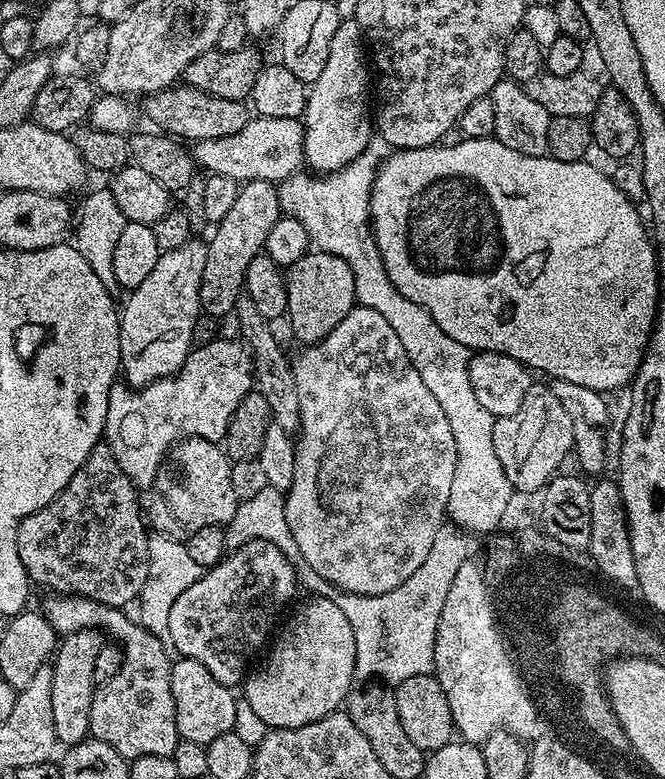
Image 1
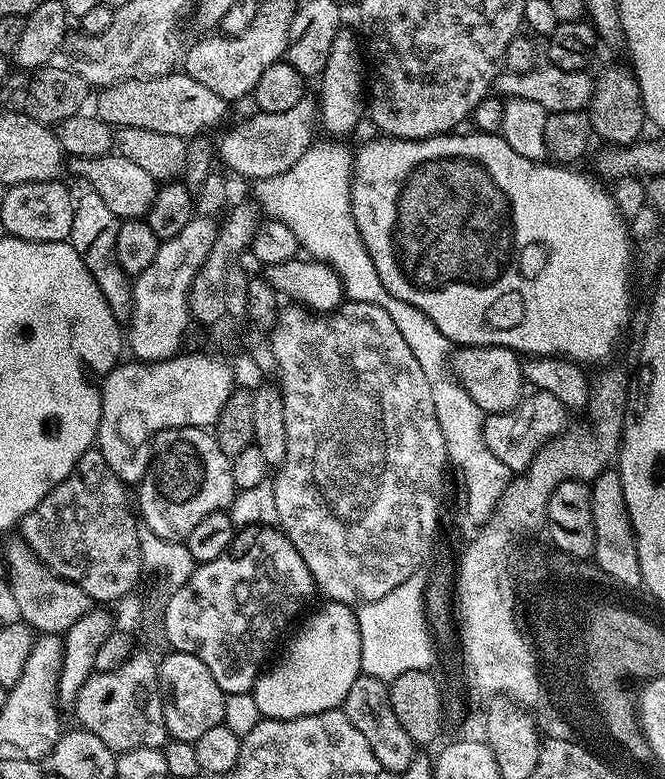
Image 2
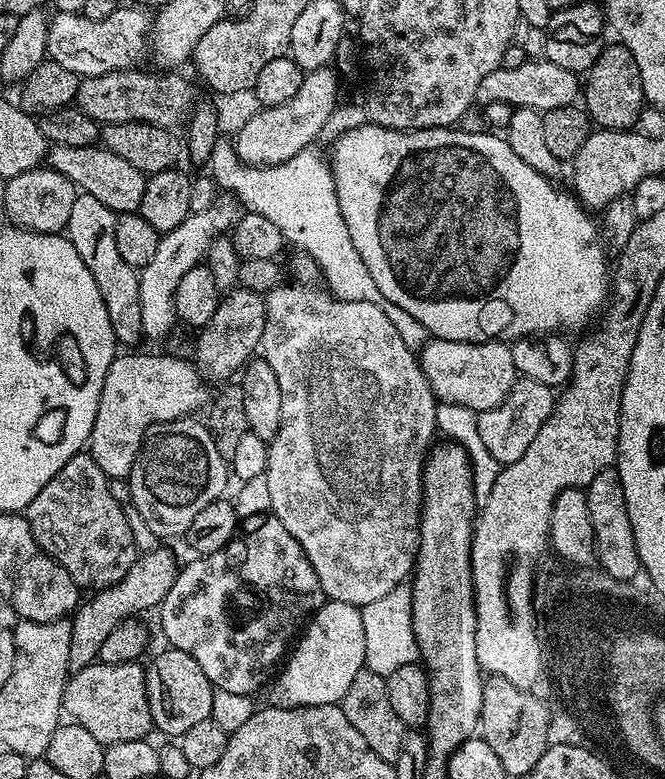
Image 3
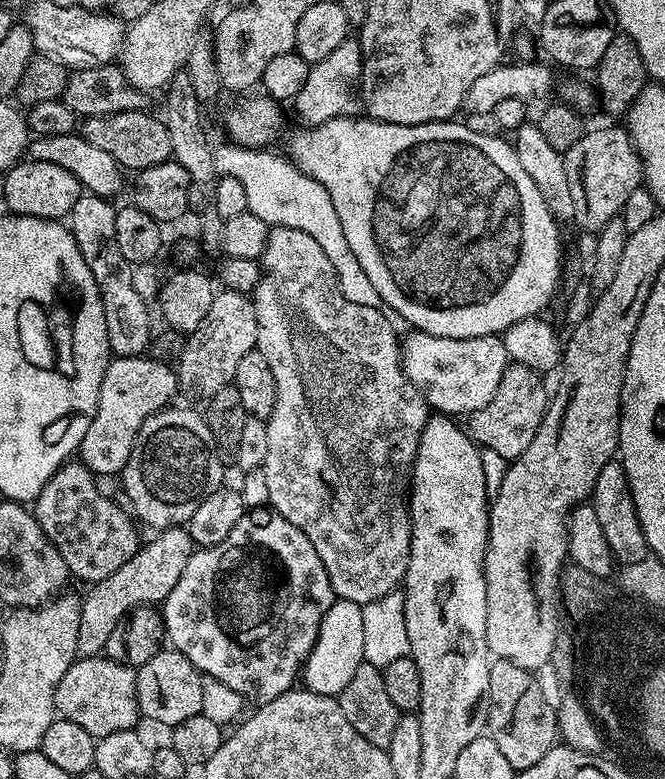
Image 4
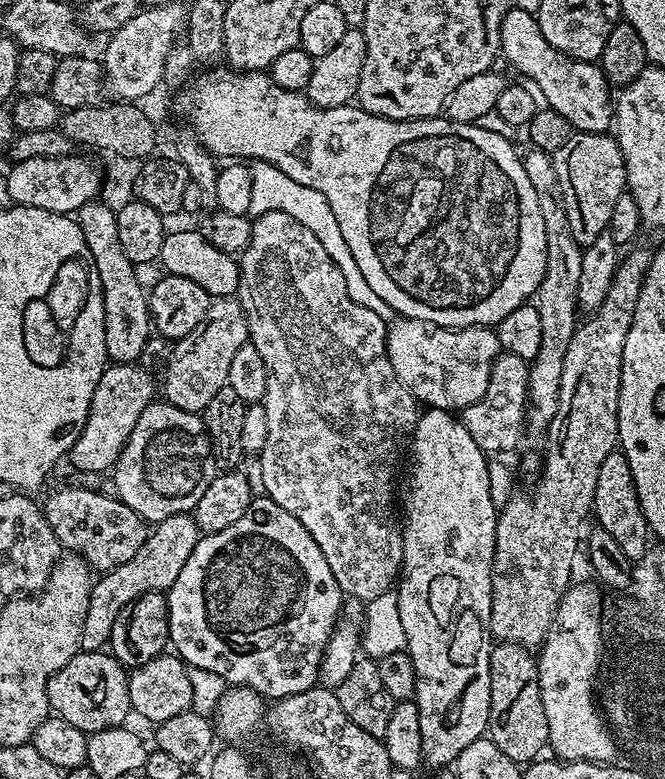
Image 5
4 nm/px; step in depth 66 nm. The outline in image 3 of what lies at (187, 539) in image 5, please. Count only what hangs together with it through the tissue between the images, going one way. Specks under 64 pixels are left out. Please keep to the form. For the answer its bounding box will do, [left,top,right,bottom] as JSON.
[70,546,178,673]

